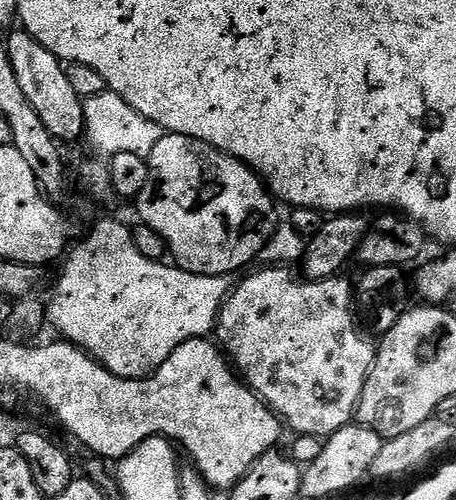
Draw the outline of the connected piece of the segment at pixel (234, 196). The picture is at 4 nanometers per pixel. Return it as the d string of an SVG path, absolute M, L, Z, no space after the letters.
M163 133L160 144L148 155L150 171L144 192L136 199L138 214L145 225L156 228L164 236L169 257L181 270L194 274L234 276L237 270L245 271L253 258L257 259L280 225L280 218L274 215L275 199L265 182L246 163L225 154L188 136Z

